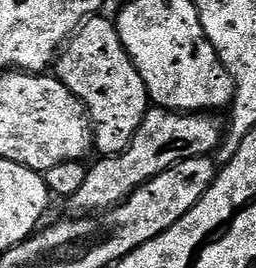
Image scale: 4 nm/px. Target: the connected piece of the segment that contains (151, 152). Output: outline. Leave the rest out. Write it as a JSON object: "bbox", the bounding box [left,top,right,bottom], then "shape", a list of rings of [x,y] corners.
{"bbox":[67,108,223,216],"shape":[[[150,108],[123,154],[98,157],[98,162],[88,167],[83,188],[67,199],[67,206],[73,209],[70,211],[89,216],[94,212],[111,210],[131,197],[139,187],[159,176],[159,172],[188,158],[212,155],[220,147],[223,137],[223,122],[217,118],[220,117],[209,112],[182,114],[176,110]]]}

